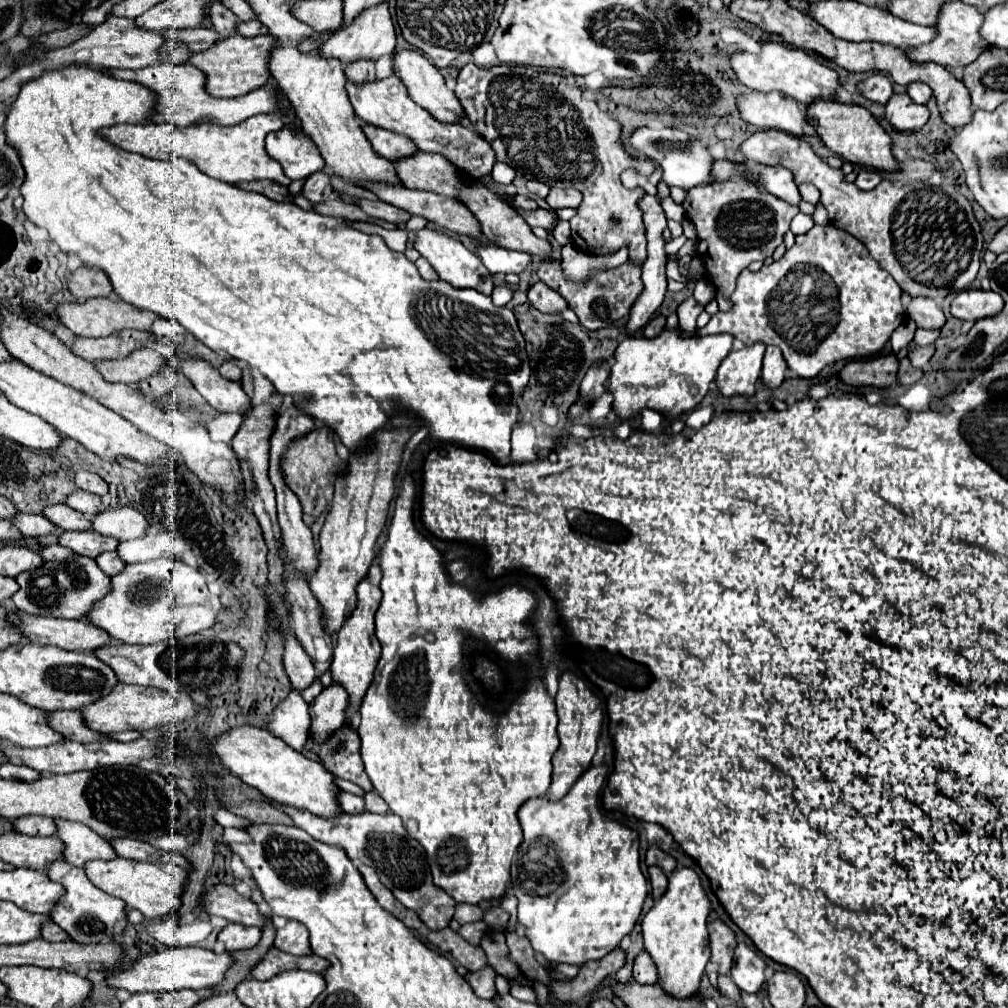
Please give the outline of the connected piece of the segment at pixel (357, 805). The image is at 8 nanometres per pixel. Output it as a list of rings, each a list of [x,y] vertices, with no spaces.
[[[339,791],[339,793],[337,793],[337,801],[341,803],[341,807],[343,807],[347,813],[363,813],[363,811],[365,811],[363,797],[357,797],[357,795],[353,795],[353,793]]]

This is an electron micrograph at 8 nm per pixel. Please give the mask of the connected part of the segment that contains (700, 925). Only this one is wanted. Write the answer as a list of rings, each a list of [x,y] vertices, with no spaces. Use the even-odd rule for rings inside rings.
[[[681,867],[669,875],[669,887],[665,895],[643,917],[641,929],[645,939],[645,951],[655,961],[655,967],[659,971],[659,985],[671,997],[691,999],[693,995],[699,995],[701,975],[709,961],[709,939],[707,939],[709,909],[711,905],[701,887],[699,875],[689,867]]]

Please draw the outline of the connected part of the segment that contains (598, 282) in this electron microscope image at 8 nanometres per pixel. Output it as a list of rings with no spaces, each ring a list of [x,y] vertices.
[[[545,257],[541,261],[541,265],[537,267],[537,275],[541,281],[545,281],[547,285],[553,285],[567,301],[567,305],[575,311],[575,315],[579,317],[579,323],[585,329],[601,329],[607,327],[609,323],[617,323],[621,319],[625,319],[633,307],[633,303],[637,301],[639,293],[643,291],[643,281],[641,281],[641,265],[633,263],[633,261],[625,261],[619,267],[613,269],[605,269],[585,281],[569,281],[563,275],[563,267],[559,259],[553,257]]]

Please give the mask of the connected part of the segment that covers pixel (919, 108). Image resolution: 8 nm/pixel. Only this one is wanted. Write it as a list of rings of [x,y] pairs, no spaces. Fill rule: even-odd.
[[[907,93],[903,95],[893,95],[887,103],[887,121],[897,129],[897,131],[919,131],[927,119],[929,119],[929,109],[925,105],[917,105],[909,99]]]

